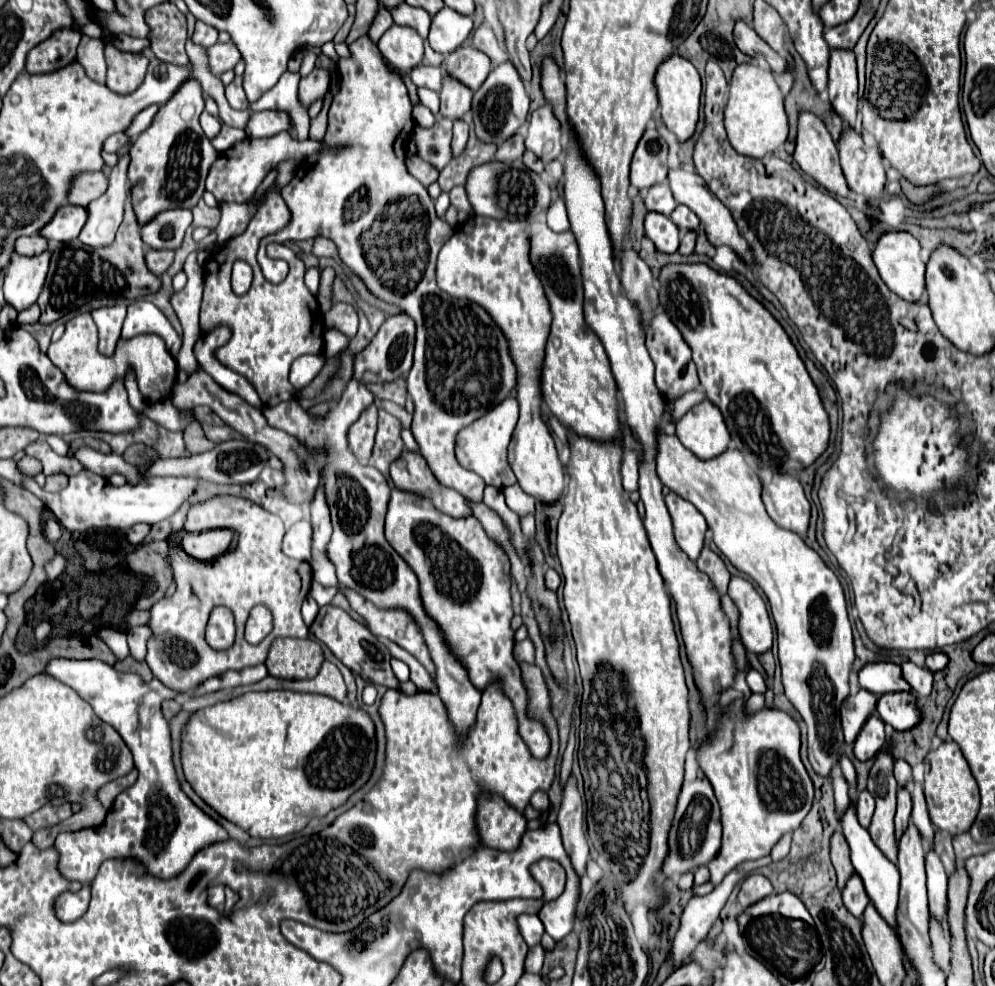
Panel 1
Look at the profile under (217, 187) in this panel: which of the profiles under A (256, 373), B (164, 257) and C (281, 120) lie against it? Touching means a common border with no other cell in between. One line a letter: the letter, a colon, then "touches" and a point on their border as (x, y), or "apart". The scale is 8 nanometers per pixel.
A: touches (286, 158)
B: apart
C: touches (268, 136)

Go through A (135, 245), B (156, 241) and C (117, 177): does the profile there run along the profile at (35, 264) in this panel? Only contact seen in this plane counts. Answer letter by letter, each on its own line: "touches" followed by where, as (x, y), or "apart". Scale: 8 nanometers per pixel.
A: touches (45, 277)
B: apart
C: apart

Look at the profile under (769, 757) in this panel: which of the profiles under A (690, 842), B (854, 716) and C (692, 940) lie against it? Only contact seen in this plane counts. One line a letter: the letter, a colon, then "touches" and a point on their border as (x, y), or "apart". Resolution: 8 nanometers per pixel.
A: touches (719, 818)
B: apart
C: touches (730, 871)

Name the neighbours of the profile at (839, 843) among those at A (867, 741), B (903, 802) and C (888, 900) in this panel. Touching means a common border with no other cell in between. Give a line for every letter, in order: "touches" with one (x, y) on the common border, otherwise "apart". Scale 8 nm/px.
A: apart
B: apart
C: touches (848, 847)

